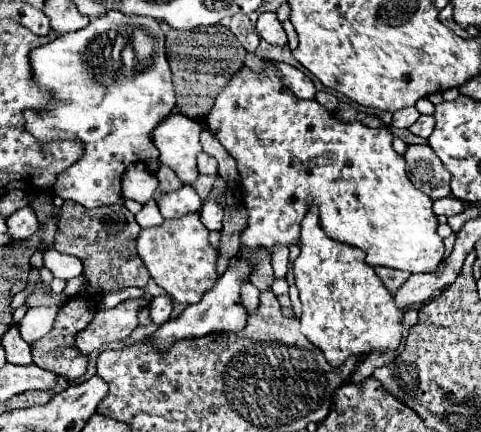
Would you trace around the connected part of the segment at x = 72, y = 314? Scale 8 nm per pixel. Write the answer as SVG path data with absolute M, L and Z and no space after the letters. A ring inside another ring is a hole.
M83 300L83 302L65 302L65 306L59 310L53 330L49 334L45 334L41 340L31 342L31 352L33 352L33 362L41 368L47 368L59 376L65 376L69 380L79 378L85 374L87 370L87 356L79 354L77 346L75 346L75 334L79 330L83 330L83 326L87 326L91 322L91 318L97 312L97 304L95 300Z

